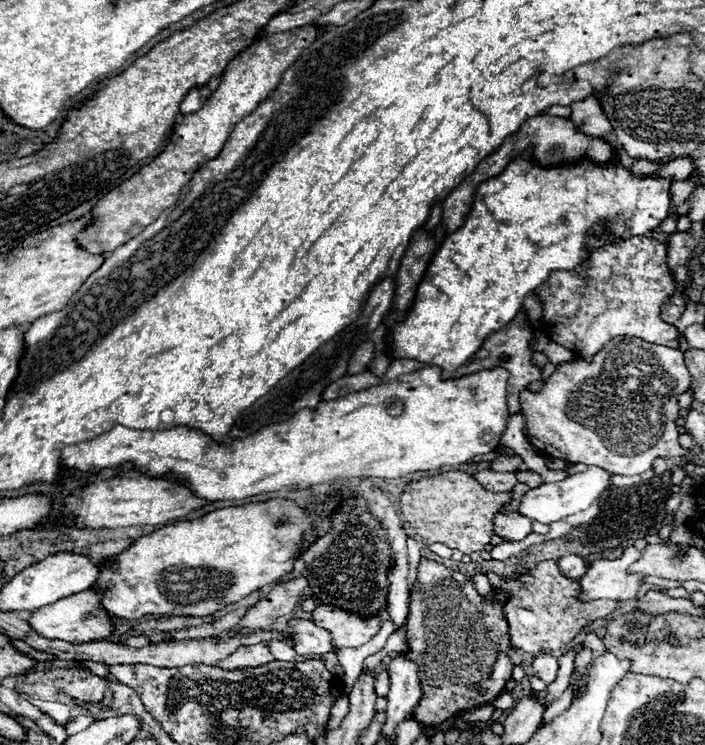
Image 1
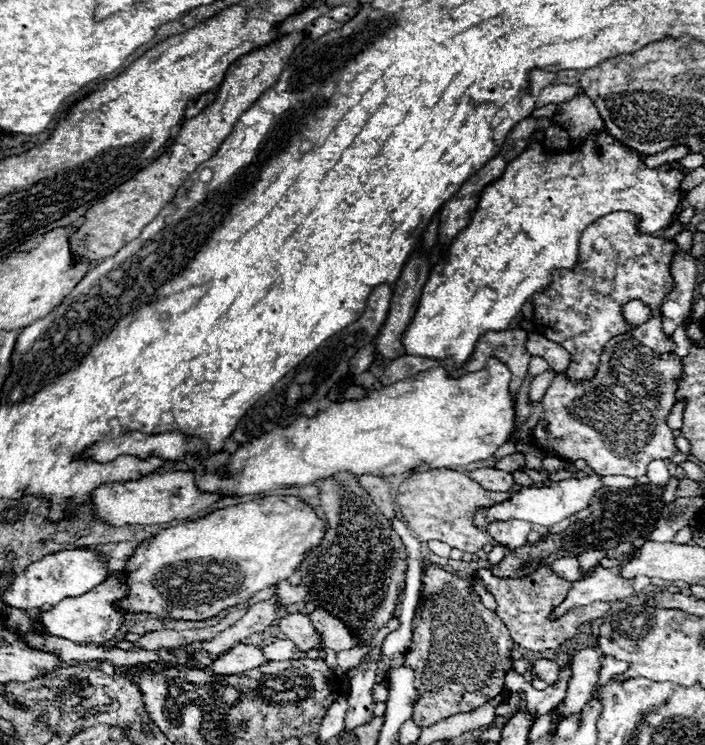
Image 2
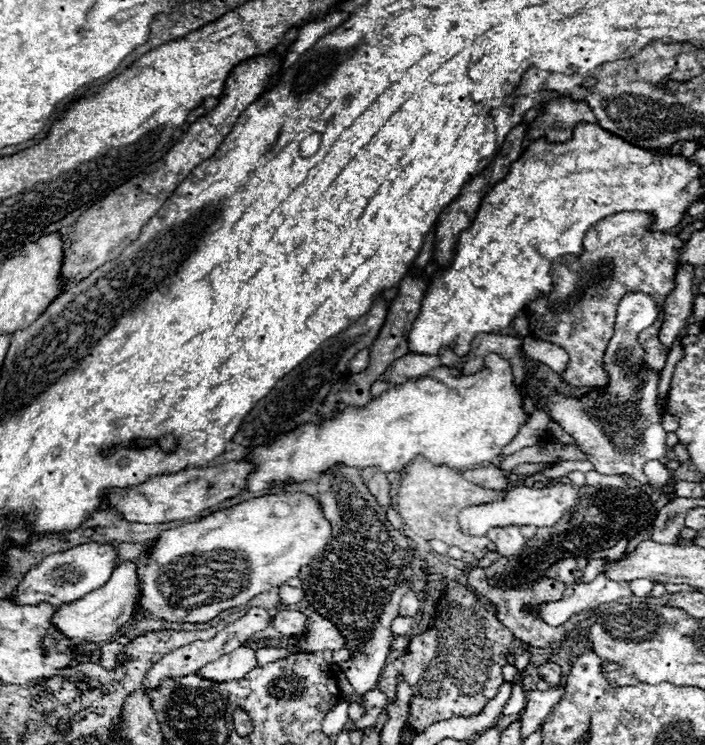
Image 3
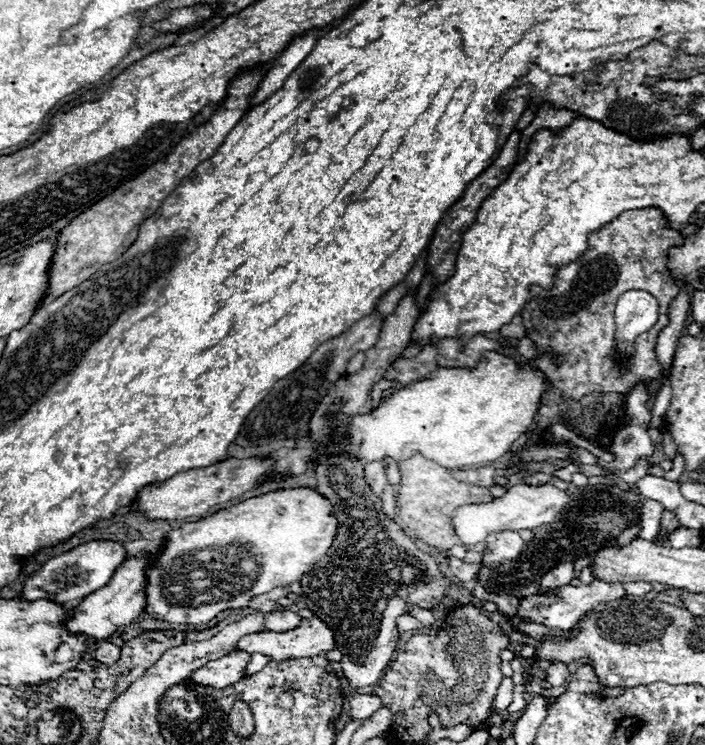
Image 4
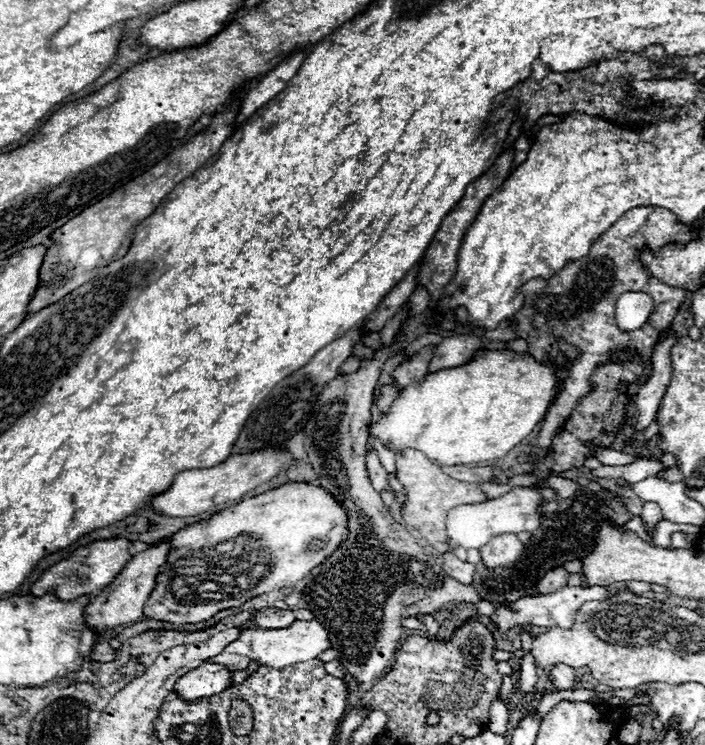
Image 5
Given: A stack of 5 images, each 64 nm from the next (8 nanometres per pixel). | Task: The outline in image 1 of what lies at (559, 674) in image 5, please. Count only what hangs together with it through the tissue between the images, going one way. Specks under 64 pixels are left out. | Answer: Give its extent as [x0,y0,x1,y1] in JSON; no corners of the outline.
[532,654,558,684]

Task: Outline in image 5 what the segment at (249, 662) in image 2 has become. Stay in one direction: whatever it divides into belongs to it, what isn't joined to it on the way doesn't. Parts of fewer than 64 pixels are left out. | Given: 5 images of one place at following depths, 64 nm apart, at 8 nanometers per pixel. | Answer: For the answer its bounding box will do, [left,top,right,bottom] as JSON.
[174,662,232,700]

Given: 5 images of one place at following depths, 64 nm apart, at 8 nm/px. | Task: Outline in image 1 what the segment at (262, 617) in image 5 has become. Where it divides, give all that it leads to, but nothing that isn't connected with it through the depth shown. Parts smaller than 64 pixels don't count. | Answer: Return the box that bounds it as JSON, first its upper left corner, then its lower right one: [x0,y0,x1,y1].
[288,620,334,656]

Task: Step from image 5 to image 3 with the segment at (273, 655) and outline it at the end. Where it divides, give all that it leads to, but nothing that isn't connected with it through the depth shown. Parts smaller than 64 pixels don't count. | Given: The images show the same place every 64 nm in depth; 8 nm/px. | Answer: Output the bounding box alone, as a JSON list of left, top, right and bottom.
[284,614,346,652]

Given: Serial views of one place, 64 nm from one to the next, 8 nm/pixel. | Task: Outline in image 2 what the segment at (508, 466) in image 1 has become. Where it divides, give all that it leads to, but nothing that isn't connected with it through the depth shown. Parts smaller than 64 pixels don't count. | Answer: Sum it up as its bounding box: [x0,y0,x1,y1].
[496,454,524,472]

